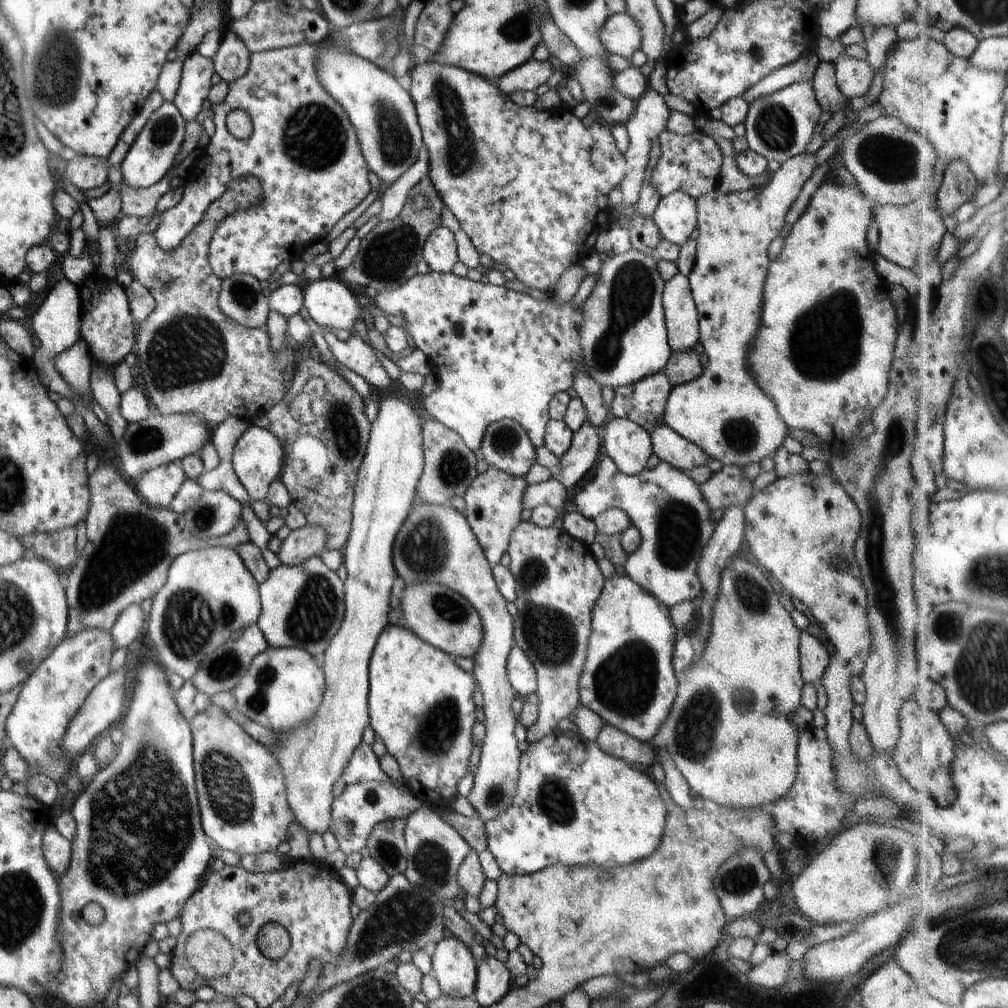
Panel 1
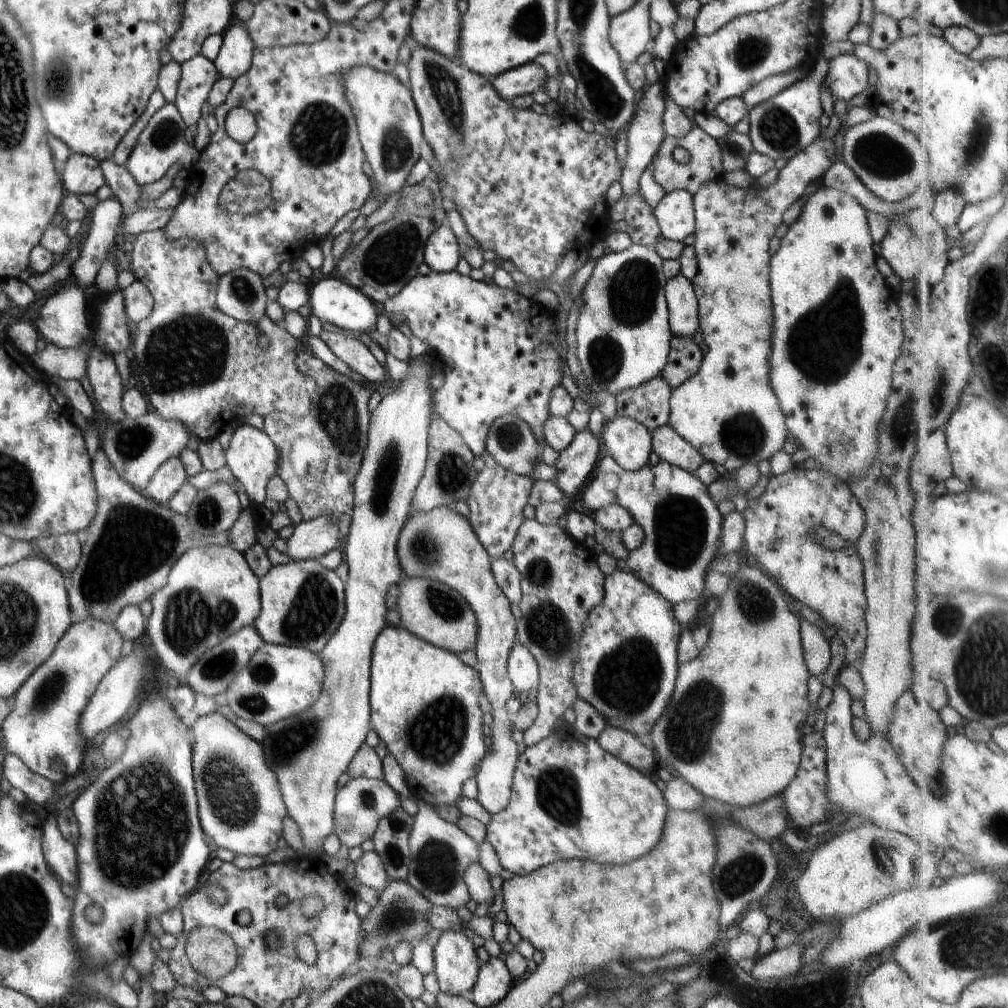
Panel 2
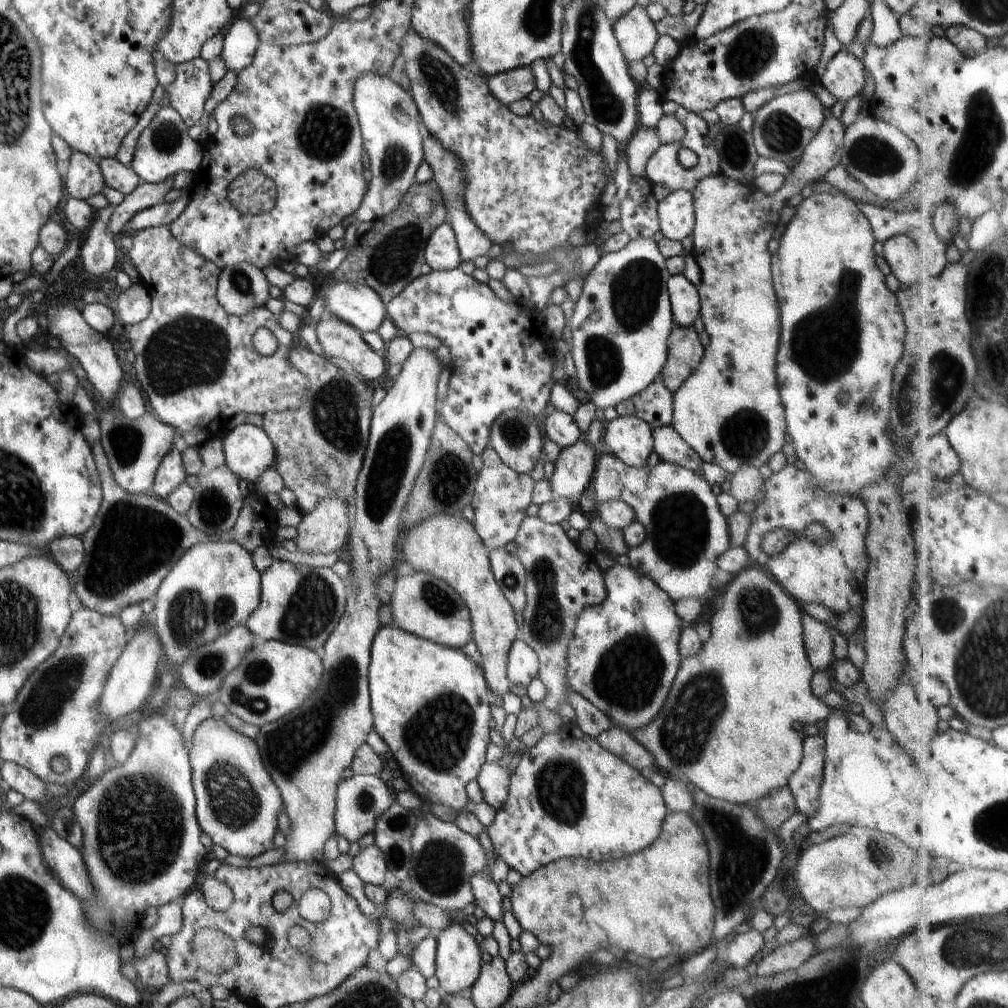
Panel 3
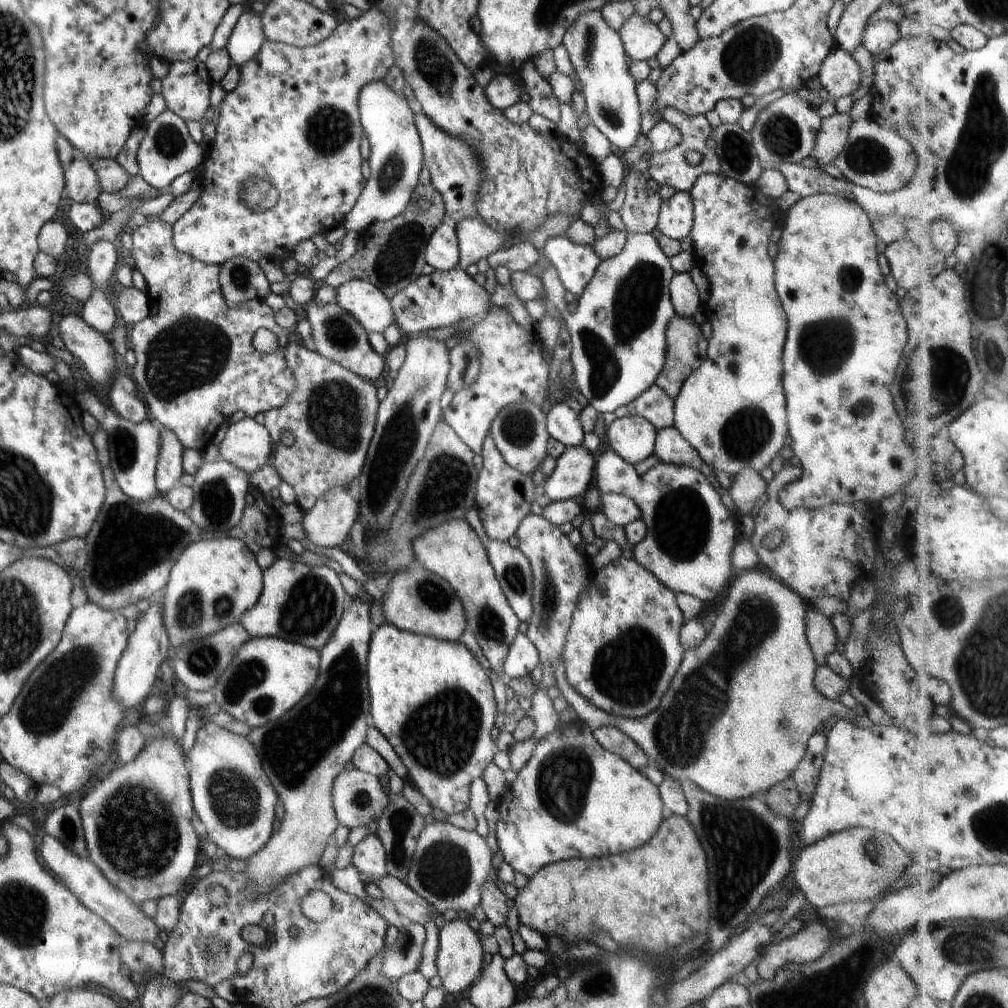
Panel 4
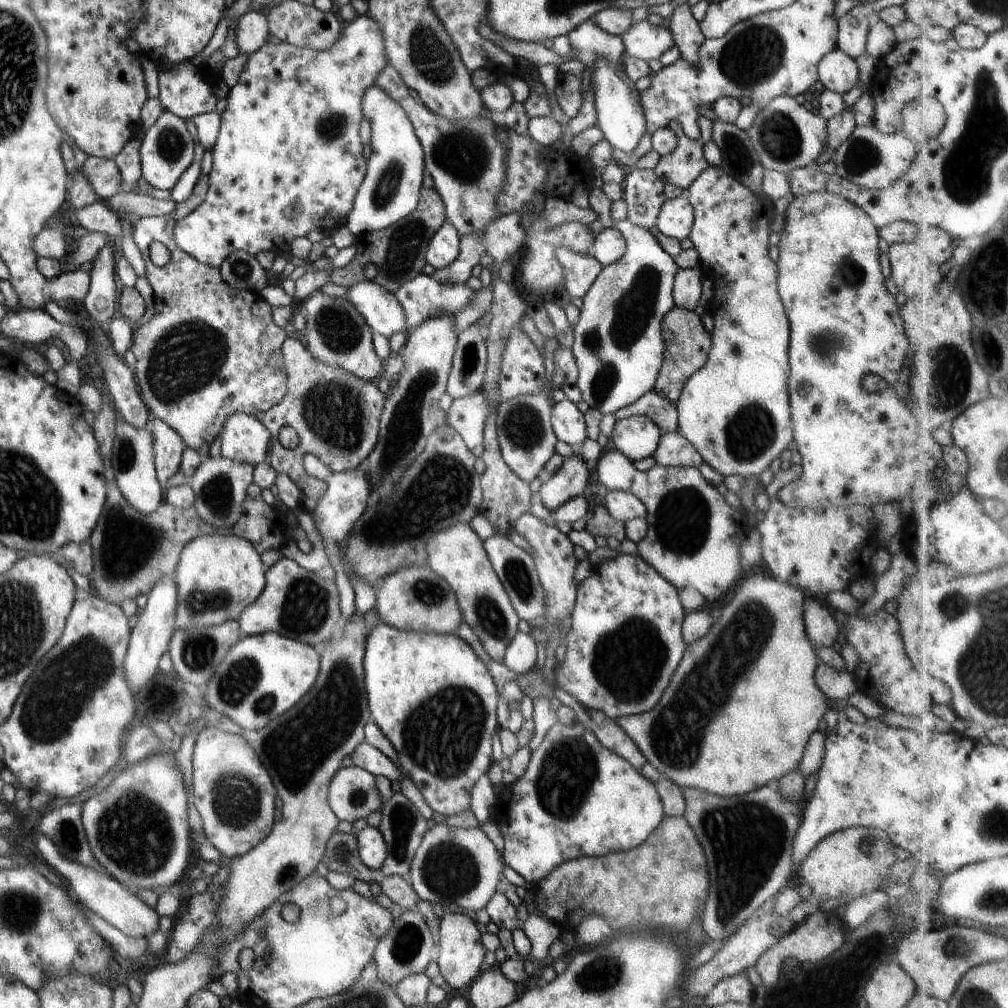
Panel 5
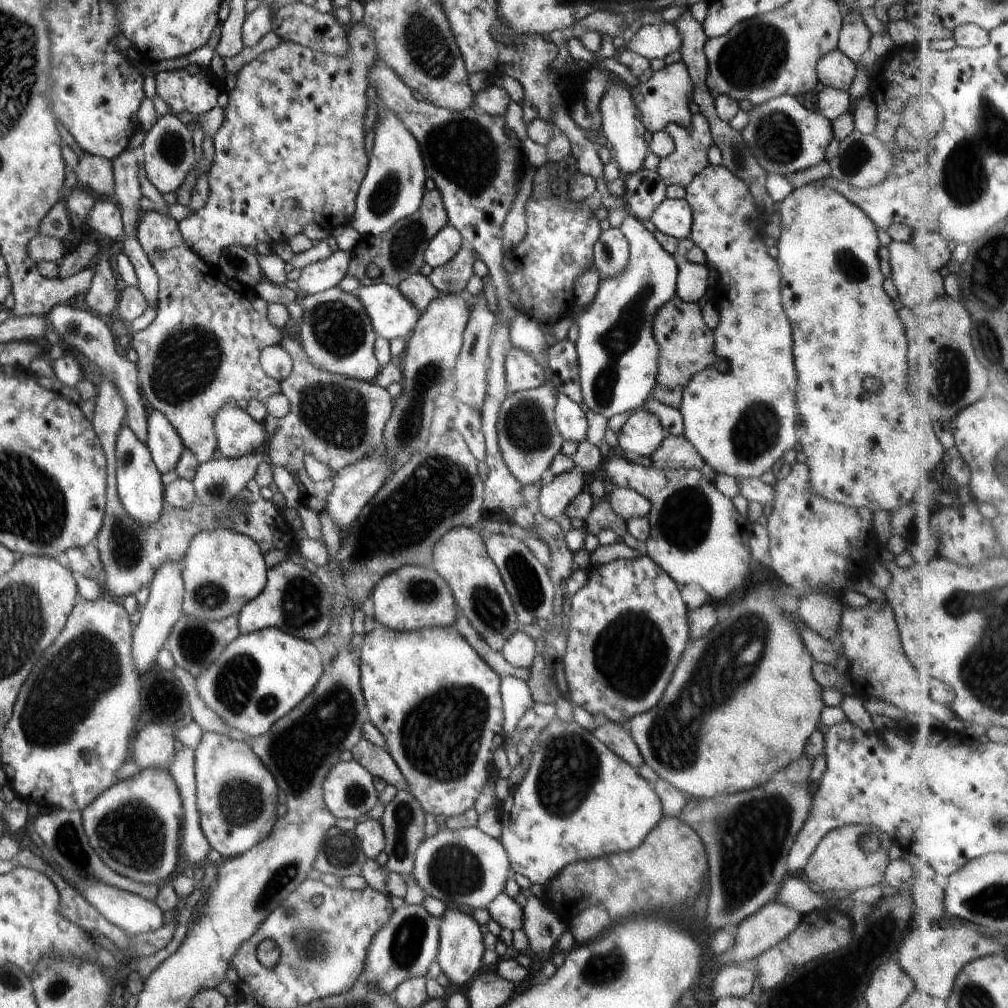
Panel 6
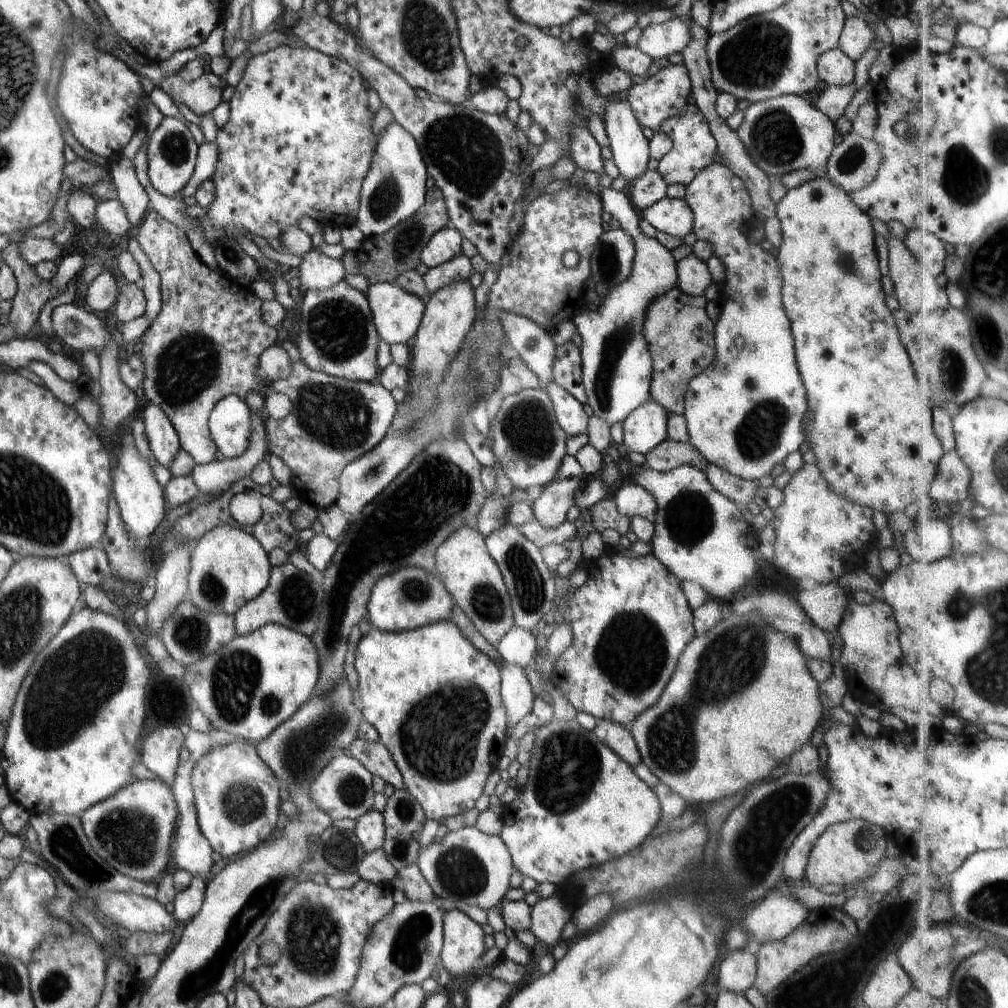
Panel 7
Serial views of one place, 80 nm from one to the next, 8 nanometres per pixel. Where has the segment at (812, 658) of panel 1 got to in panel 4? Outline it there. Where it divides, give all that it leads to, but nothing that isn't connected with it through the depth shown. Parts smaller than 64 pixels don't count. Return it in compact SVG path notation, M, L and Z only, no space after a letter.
M809 605L805 617L805 634L814 660L819 666L823 666L826 656L836 651L837 636L830 619Z

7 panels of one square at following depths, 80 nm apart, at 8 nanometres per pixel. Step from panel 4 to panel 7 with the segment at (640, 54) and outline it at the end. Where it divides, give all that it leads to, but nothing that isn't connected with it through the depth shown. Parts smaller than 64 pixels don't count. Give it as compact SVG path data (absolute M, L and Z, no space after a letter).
M671 17L668 21L659 25L650 24L643 31L637 41L636 46L648 56L651 56L654 62L660 58L669 57L674 53L681 53L691 41L689 24L692 20L682 20L682 18Z

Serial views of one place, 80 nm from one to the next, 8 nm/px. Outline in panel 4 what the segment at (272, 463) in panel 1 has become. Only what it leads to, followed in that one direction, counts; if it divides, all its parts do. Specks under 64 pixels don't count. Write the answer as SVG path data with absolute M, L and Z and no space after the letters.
M241 415L234 424L229 424L219 452L221 459L252 475L268 463L273 452L272 438L254 417Z

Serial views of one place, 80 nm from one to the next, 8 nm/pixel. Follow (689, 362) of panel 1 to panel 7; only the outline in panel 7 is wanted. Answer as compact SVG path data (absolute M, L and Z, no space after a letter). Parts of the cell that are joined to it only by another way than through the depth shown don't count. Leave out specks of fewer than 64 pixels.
M677 284L665 295L657 297L647 310L643 324L643 335L648 341L649 351L653 360L651 374L651 400L663 406L668 413L682 415L685 407L685 392L689 382L704 372L715 361L715 324L707 315L708 301L702 297L685 295Z

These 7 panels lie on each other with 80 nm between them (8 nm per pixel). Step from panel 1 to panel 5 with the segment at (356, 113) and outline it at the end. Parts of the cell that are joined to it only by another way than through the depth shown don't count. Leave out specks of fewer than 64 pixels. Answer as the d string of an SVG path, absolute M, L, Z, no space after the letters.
M377 85L362 96L362 115L372 129L372 154L367 172L356 194L353 210L348 214L346 228L357 238L364 233L384 231L409 216L419 204L425 172L424 150L416 137L408 114Z

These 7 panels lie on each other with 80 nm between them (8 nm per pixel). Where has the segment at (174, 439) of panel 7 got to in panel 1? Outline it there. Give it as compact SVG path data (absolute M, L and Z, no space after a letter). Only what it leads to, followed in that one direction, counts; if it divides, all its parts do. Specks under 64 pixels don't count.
M175 461L144 472L144 476L133 480L132 484L146 503L157 508L171 509L174 496L186 480L180 462Z

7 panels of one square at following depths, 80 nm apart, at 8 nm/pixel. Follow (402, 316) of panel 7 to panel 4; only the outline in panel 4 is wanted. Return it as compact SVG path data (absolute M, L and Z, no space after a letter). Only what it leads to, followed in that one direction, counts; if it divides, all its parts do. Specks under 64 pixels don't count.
M352 280L336 290L336 303L368 333L383 333L388 326L396 325L390 298L370 282Z

